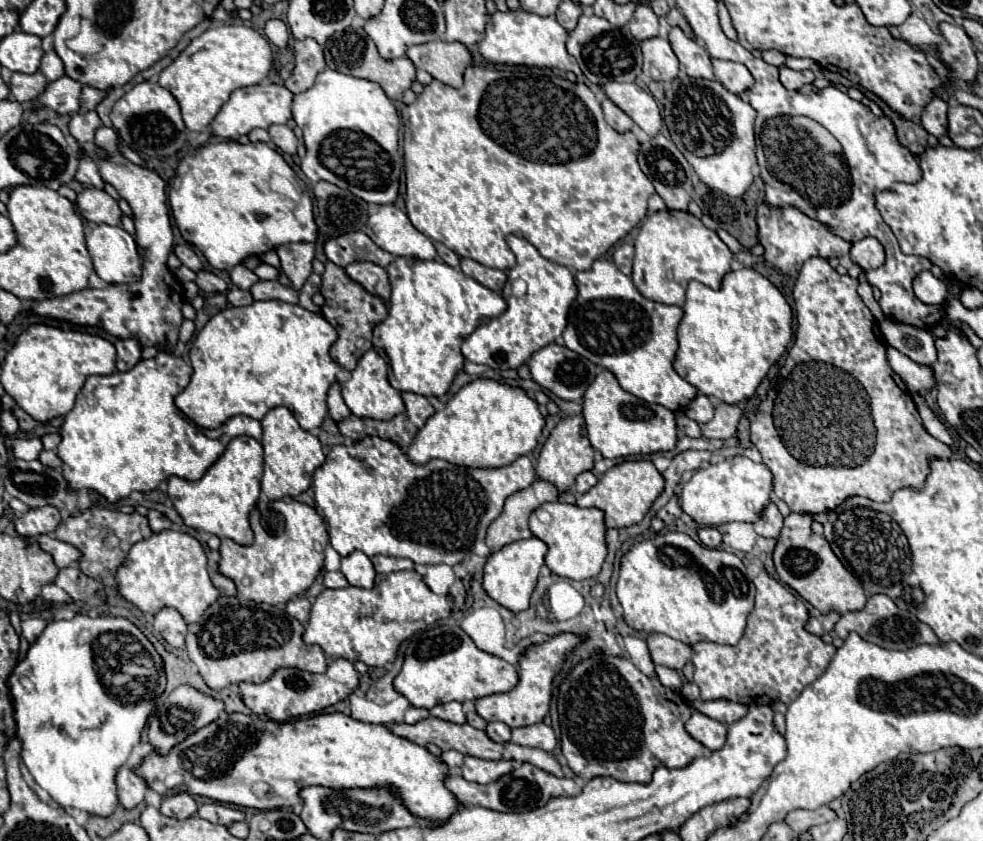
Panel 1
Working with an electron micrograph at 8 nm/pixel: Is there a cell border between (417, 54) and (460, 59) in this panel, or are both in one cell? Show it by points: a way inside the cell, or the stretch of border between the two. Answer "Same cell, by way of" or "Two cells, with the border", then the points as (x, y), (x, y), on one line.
Same cell, by way of (417, 62)

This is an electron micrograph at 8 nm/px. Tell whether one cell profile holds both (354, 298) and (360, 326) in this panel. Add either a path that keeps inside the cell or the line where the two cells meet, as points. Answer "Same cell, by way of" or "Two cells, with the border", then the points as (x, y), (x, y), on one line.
Same cell, by way of (357, 312)

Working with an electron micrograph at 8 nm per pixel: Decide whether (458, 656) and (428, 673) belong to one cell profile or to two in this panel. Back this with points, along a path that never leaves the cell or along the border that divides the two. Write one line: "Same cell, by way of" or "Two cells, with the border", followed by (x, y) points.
Same cell, by way of (455, 667), (442, 665), (431, 670)

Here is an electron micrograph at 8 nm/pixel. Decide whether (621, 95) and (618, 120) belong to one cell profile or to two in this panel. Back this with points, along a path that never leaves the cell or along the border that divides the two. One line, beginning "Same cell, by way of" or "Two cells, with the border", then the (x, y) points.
Two cells, with the border (603, 97), (610, 99), (612, 103), (615, 103), (622, 109), (634, 121), (636, 129)

